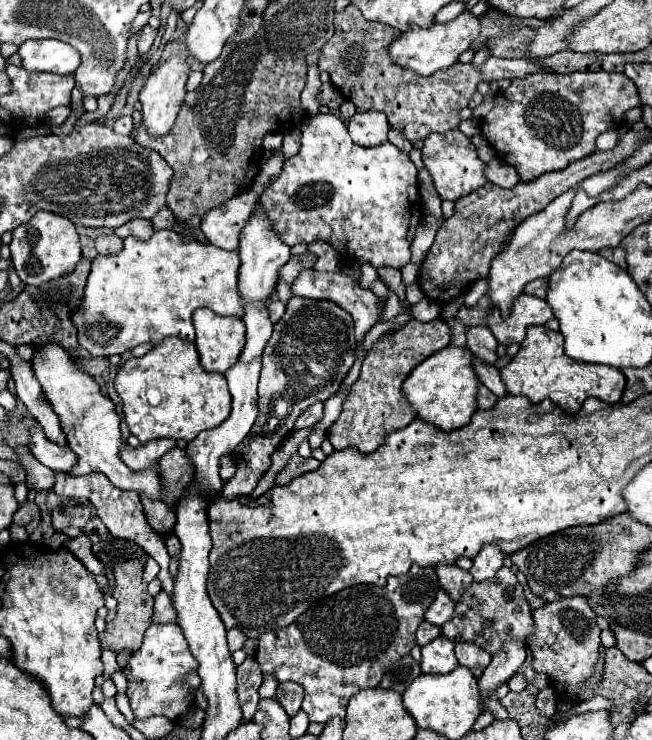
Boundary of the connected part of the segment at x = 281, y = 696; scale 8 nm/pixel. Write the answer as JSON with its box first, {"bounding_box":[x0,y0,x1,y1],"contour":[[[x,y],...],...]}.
{"bounding_box":[276,682,304,718],"contour":[[[282,682],[282,684],[278,684],[276,698],[282,704],[282,708],[286,710],[286,714],[292,718],[302,706],[304,690],[302,690],[302,686],[298,682]]]}

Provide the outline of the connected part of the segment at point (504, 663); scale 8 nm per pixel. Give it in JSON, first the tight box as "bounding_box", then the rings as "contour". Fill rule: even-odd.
{"bounding_box":[478,642,526,720],"contour":[[[510,642],[504,646],[504,650],[500,654],[492,656],[492,662],[484,670],[484,674],[478,678],[478,688],[480,688],[482,700],[484,700],[484,710],[492,712],[492,716],[496,720],[506,720],[508,712],[500,704],[500,700],[494,696],[494,692],[498,686],[508,682],[518,672],[524,658],[526,658],[524,644],[522,642]]]}

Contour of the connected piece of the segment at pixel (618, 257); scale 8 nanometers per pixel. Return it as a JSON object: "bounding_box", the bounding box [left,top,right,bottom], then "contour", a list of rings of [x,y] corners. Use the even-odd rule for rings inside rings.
{"bounding_box":[600,246,626,268],"contour":[[[616,246],[616,248],[604,248],[604,250],[600,250],[600,254],[602,254],[604,258],[608,258],[608,260],[612,260],[614,264],[626,268],[626,252],[624,252],[622,246]]]}

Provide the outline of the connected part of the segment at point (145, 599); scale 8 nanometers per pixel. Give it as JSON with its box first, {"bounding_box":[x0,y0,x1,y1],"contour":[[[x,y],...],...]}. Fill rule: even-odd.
{"bounding_box":[100,558,154,652],"contour":[[[140,558],[116,562],[116,566],[114,566],[116,584],[114,586],[108,586],[108,590],[118,600],[118,608],[116,608],[114,620],[108,622],[106,632],[100,634],[100,642],[102,642],[104,648],[110,648],[114,652],[120,652],[120,650],[136,652],[142,646],[144,632],[152,624],[152,602],[154,602],[150,598],[148,590],[146,590],[146,584],[142,580],[142,572],[144,572],[144,562]]]}

